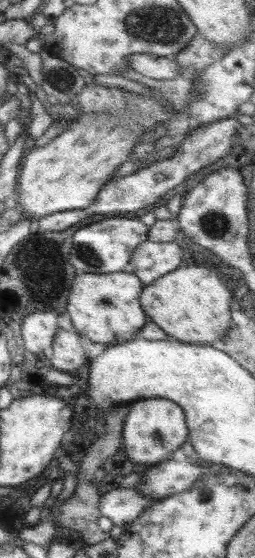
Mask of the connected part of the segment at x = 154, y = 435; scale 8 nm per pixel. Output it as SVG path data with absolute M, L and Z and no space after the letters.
M149 398L133 402L130 404L123 425L122 437L125 452L132 462L157 465L188 440L185 413L175 402L163 400L163 398Z

